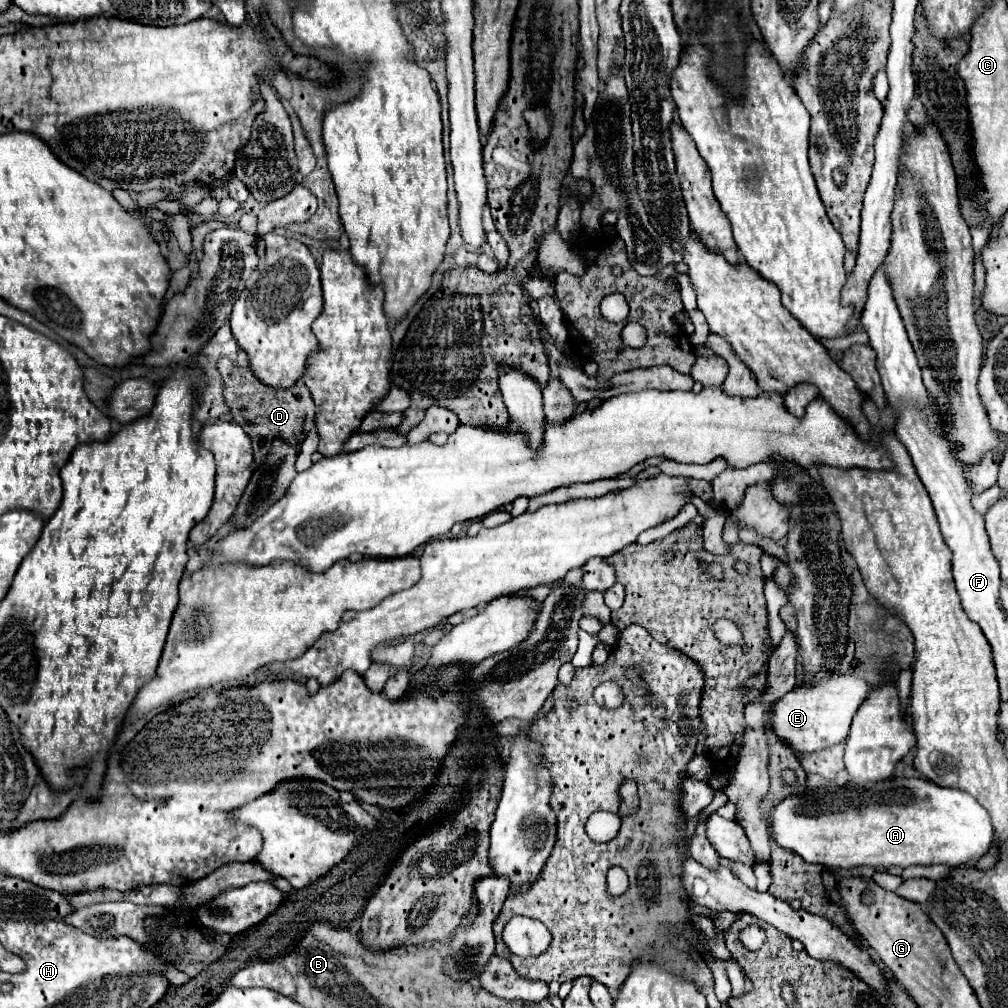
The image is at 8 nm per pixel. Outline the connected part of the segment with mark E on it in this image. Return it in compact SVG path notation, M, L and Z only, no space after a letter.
M830 675L824 679L816 679L816 683L798 685L782 699L778 699L772 705L772 717L768 725L778 735L778 739L786 741L794 751L820 751L842 743L848 737L852 717L870 691L872 687L868 683L852 675Z

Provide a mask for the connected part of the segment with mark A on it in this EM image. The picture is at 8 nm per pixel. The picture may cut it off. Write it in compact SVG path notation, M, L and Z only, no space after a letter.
M892 777L892 779L886 779L884 783L872 783L872 787L852 787L852 783L846 783L842 787L832 785L832 783L824 785L824 787L816 787L816 789L806 787L806 791L802 795L784 797L770 811L768 821L770 821L770 835L780 847L798 853L808 863L818 863L818 865L824 865L824 867L842 867L842 869L850 869L850 867L858 867L858 865L872 865L876 869L896 865L896 867L904 869L904 867L910 867L910 865L934 865L934 863L940 863L940 865L946 865L946 867L958 867L958 865L964 865L964 863L970 863L970 861L978 861L982 855L986 855L988 849L992 847L992 839L994 839L994 829L992 829L992 823L990 823L990 815L972 795L968 795L964 791L958 791L958 789L940 787L940 785L932 783L932 781L916 779L916 777L912 777L912 779Z

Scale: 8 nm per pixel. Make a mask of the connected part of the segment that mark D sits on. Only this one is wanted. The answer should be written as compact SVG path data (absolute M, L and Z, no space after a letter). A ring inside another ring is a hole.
M222 357L218 361L218 371L224 381L224 401L230 405L232 421L240 425L248 437L252 439L254 449L254 463L260 467L264 463L270 445L274 439L284 439L288 443L300 445L310 429L314 427L314 403L304 383L296 383L288 389L272 389L264 383L260 383L248 367L240 367L232 363L228 357ZM234 395L234 399L232 399Z

